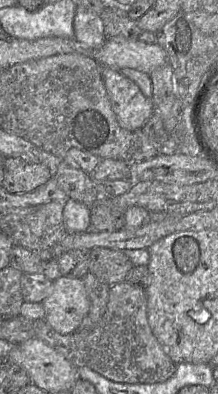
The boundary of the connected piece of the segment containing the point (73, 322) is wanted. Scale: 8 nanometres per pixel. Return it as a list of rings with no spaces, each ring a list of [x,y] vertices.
[[[69,276],[55,279],[51,293],[41,303],[45,322],[62,335],[75,332],[90,310],[83,279]]]

